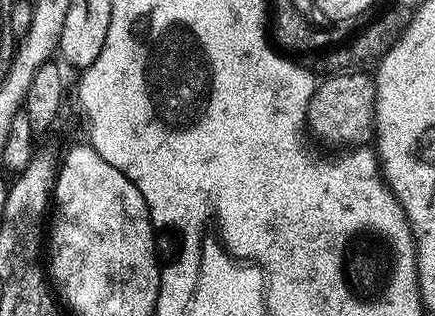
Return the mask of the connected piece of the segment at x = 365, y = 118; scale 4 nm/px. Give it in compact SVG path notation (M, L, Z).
M335 72L311 92L307 125L327 142L343 142L344 147L367 144L375 133L375 80L367 72Z

